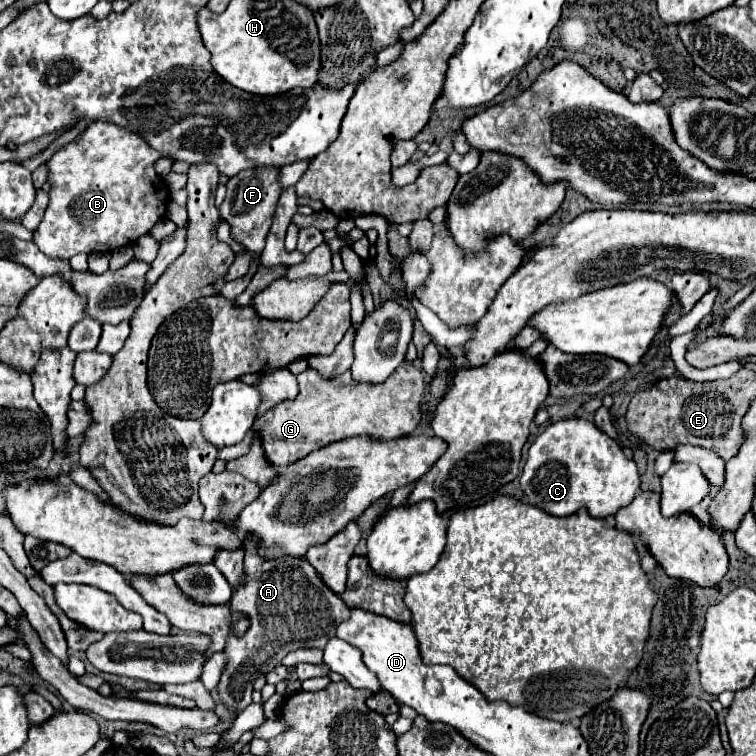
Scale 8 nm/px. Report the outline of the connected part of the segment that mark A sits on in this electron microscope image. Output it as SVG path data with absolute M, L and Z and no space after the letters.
M255 546L245 552L247 584L235 588L229 606L249 616L249 630L243 636L227 640L229 664L219 682L219 700L233 710L243 710L251 704L253 682L259 674L273 670L289 652L299 648L323 650L329 638L335 638L337 626L349 618L349 608L333 594L317 576L315 568L303 558L259 560Z

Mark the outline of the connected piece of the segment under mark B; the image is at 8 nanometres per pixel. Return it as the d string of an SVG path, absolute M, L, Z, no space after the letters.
M91 122L73 142L69 142L69 144L63 146L61 150L57 150L57 152L45 162L45 166L47 166L47 170L49 170L47 180L49 180L49 184L53 184L53 186L51 186L51 190L49 190L49 206L47 206L47 210L45 210L45 218L43 218L43 222L39 224L39 228L33 232L33 234L35 234L35 240L33 240L33 242L37 244L37 248L39 248L45 256L69 260L71 256L75 256L75 254L79 254L79 252L85 252L85 254L91 254L91 252L113 252L113 250L117 250L117 248L123 248L123 246L133 244L139 236L149 234L149 230L165 216L165 208L167 208L167 202L169 202L169 190L167 190L163 178L155 172L155 162L157 162L159 158L163 158L163 156L161 156L155 148L151 148L141 136L137 136L137 134L133 134L133 132L127 132L125 128L119 128L119 126L111 124L111 122Z

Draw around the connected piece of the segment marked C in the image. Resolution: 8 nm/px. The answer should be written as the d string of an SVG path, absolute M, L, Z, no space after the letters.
M583 418L549 424L531 444L521 474L521 490L527 502L551 516L571 516L579 508L587 508L593 518L613 516L631 504L639 492L639 484L641 478L635 462L627 458L615 440Z

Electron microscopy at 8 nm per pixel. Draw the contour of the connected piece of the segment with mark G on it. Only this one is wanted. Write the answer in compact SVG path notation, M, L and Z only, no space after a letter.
M403 362L391 374L391 378L387 378L387 382L375 386L355 384L355 380L351 380L351 372L345 372L335 380L319 380L319 372L315 372L313 368L301 372L297 380L301 390L295 402L283 402L267 410L263 416L255 420L245 440L229 448L221 448L217 458L223 462L231 462L247 454L251 440L257 434L265 450L267 462L275 466L287 466L313 452L313 448L327 446L343 438L351 436L369 436L371 440L399 438L403 434L413 432L421 420L419 404L425 392L423 372L409 362Z

